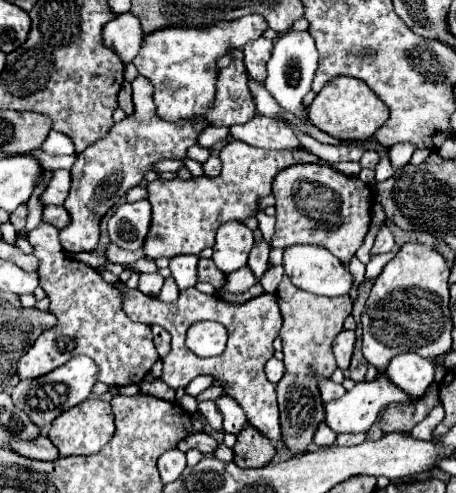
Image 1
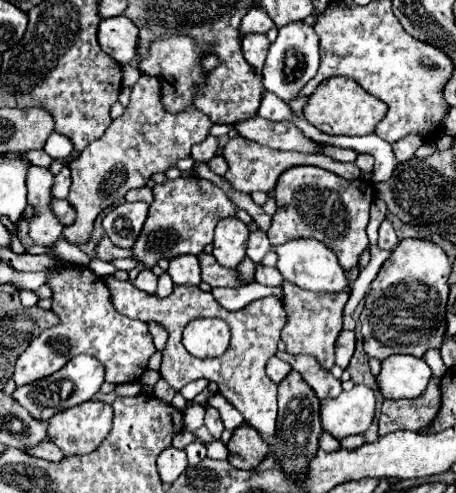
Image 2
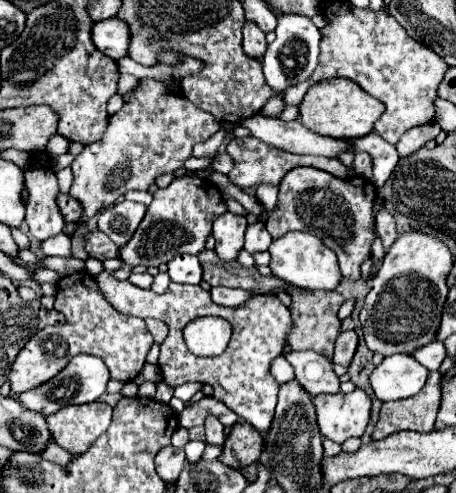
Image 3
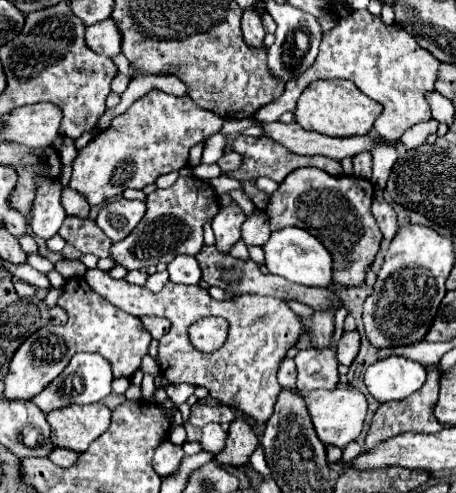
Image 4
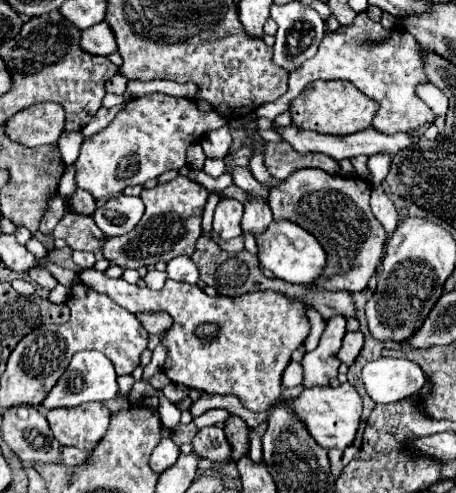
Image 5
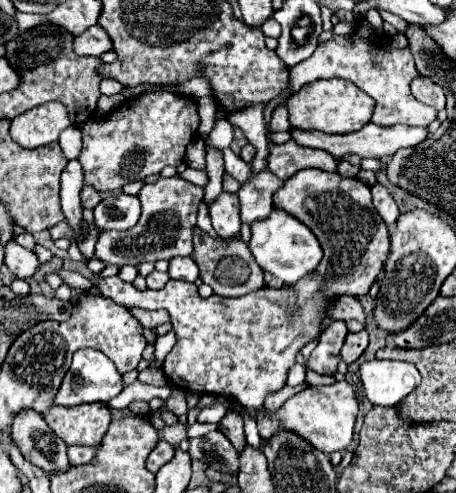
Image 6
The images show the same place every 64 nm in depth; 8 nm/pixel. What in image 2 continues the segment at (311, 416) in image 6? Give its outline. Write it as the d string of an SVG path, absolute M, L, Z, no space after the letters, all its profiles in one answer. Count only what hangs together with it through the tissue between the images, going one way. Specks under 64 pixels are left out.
M354 386L350 392L342 392L338 398L332 400L320 400L320 418L322 418L322 428L330 432L334 438L344 438L350 434L364 434L376 414L376 398L380 392L370 386Z

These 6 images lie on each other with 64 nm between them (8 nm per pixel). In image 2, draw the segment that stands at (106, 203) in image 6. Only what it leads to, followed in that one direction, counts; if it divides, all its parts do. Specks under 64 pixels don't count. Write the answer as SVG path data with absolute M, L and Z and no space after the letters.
M124 202L118 204L114 210L110 210L108 216L102 220L102 224L108 238L116 246L130 250L142 232L146 216L148 216L146 202L132 202L132 204Z

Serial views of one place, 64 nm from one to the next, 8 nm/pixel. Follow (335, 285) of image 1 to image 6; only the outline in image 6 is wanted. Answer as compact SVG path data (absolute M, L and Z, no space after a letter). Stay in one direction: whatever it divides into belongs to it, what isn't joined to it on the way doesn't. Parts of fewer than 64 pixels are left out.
M272 210L272 216L268 220L262 220L260 224L252 224L250 250L258 266L264 272L270 272L278 280L282 280L286 286L296 284L300 278L314 272L322 260L322 248L316 236L308 228L304 228L304 224L300 224L298 220L294 220L292 216L280 210Z

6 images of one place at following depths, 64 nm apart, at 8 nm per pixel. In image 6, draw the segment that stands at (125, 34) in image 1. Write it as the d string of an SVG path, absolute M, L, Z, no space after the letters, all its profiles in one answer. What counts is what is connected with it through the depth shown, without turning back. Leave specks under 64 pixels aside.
M96 24L94 28L88 28L80 36L76 36L74 50L78 52L78 56L102 56L104 52L112 50L112 40L108 32L100 24Z

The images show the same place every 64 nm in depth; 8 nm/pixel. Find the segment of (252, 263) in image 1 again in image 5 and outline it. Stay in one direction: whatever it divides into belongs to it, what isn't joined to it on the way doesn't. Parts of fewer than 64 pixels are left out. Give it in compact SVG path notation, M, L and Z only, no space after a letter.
M250 198L250 202L244 206L244 218L242 218L242 232L252 234L258 238L260 234L266 232L266 228L272 222L272 212L268 204Z

